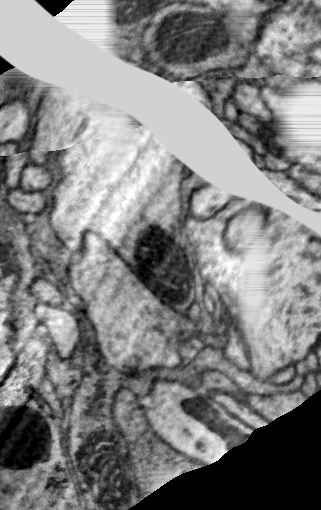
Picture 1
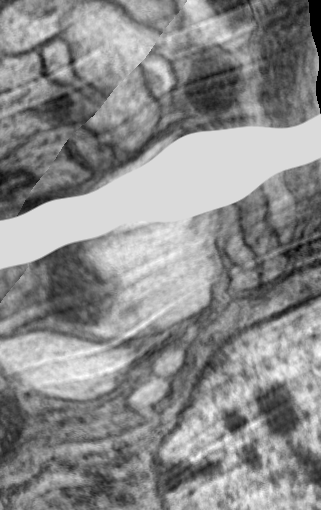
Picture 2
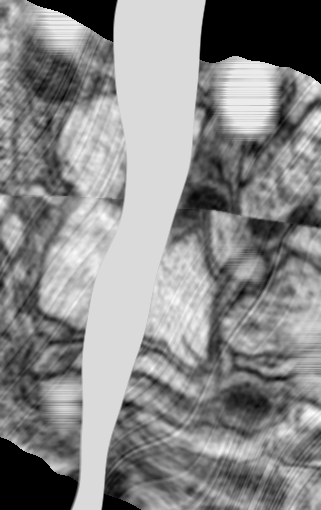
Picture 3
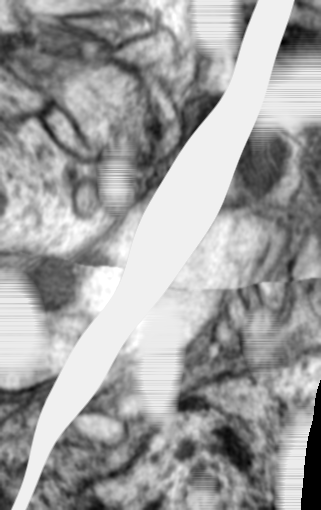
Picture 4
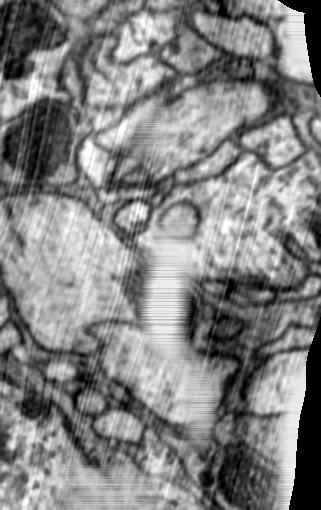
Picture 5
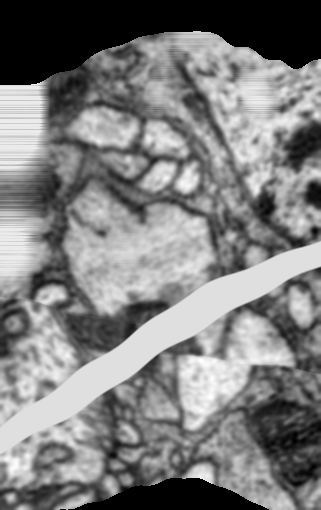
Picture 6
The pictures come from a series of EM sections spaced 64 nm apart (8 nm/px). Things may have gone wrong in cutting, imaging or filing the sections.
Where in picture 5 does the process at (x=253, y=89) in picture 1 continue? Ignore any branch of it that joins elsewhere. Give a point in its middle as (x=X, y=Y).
(x=97, y=165)

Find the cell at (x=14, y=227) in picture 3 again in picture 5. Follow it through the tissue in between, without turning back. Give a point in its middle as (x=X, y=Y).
(x=90, y=403)

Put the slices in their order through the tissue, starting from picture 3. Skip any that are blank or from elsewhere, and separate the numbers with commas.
3, 2, 6, 4, 5, 1

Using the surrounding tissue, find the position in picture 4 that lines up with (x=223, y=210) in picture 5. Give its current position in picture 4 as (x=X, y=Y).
(x=58, y=186)

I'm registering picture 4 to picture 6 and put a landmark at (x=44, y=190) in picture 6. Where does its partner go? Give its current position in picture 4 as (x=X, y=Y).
(x=252, y=183)

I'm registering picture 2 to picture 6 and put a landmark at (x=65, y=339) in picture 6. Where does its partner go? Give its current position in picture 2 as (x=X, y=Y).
(x=38, y=193)

